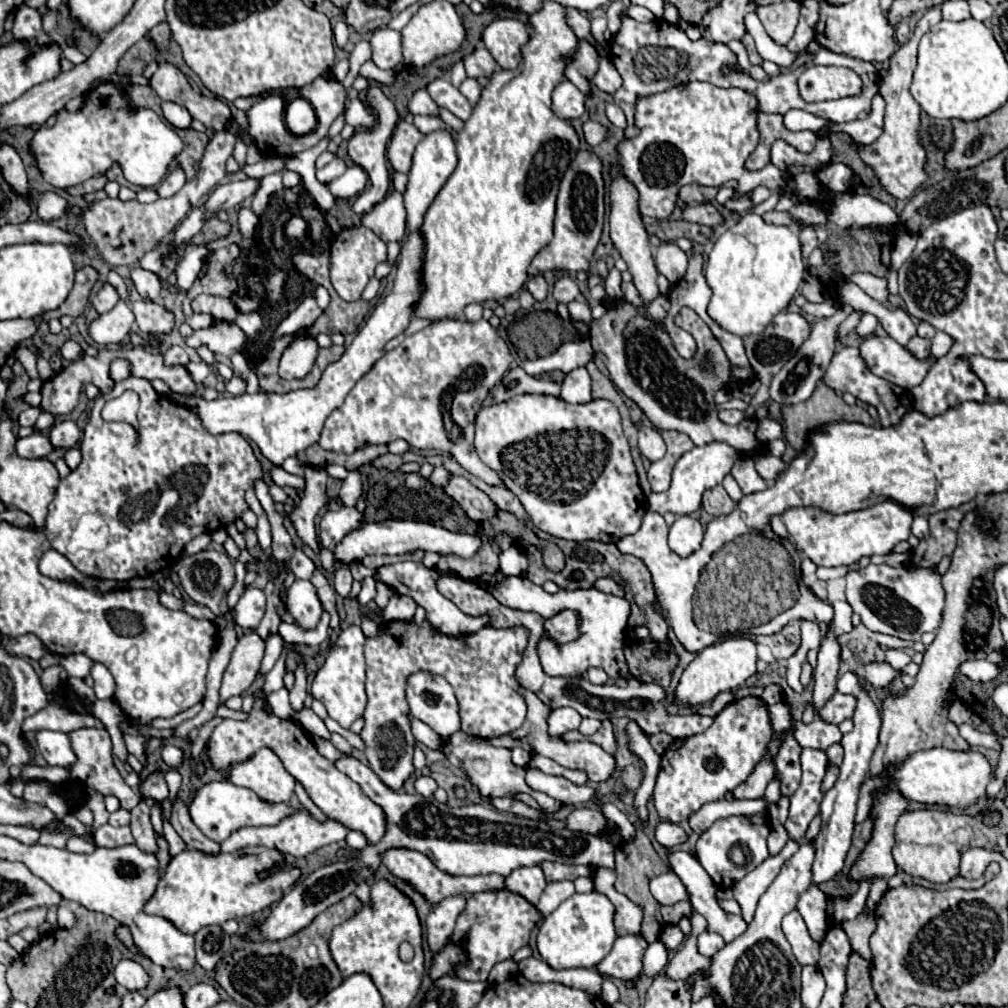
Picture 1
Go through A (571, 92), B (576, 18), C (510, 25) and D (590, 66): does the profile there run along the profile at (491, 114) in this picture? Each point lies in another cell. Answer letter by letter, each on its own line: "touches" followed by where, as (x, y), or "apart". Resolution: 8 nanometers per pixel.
A: touches (552, 109)
B: touches (569, 25)
C: touches (521, 55)
D: touches (570, 58)

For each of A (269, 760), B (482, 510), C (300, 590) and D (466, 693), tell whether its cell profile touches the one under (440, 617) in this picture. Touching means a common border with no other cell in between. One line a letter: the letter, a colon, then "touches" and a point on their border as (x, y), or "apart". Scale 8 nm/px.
A: apart
B: apart
C: apart
D: touches (451, 634)

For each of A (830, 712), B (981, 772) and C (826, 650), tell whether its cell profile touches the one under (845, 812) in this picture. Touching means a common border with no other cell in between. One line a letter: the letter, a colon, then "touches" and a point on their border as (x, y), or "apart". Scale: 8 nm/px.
A: touches (855, 699)
B: touches (857, 800)
C: touches (835, 683)

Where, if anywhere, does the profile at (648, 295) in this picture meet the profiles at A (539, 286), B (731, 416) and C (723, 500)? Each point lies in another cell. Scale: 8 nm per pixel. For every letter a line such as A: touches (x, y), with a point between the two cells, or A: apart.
A: apart
B: apart
C: apart

